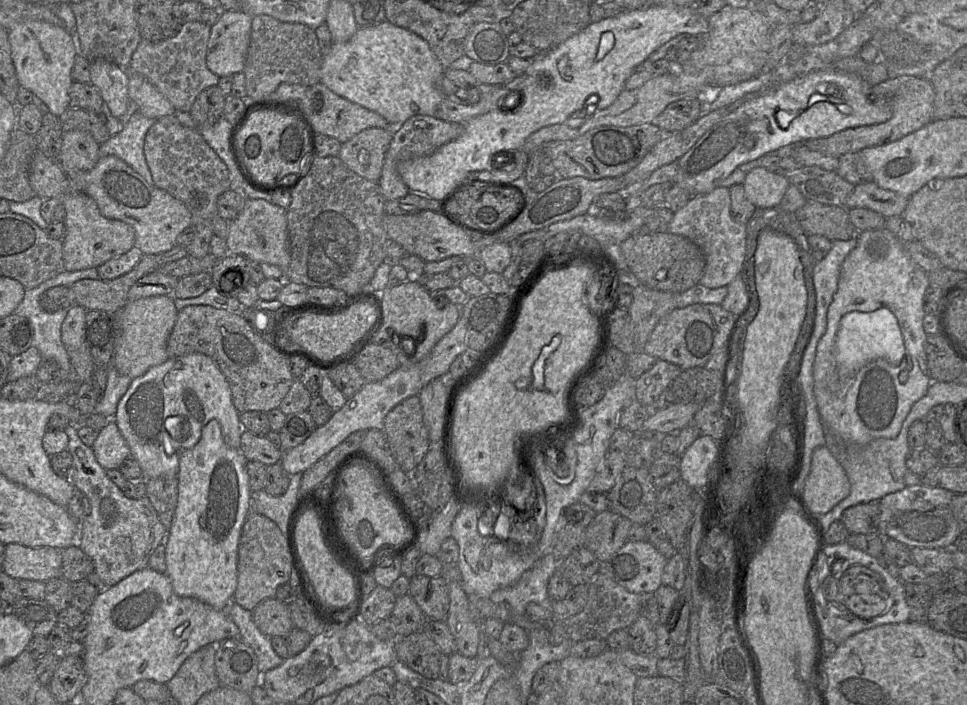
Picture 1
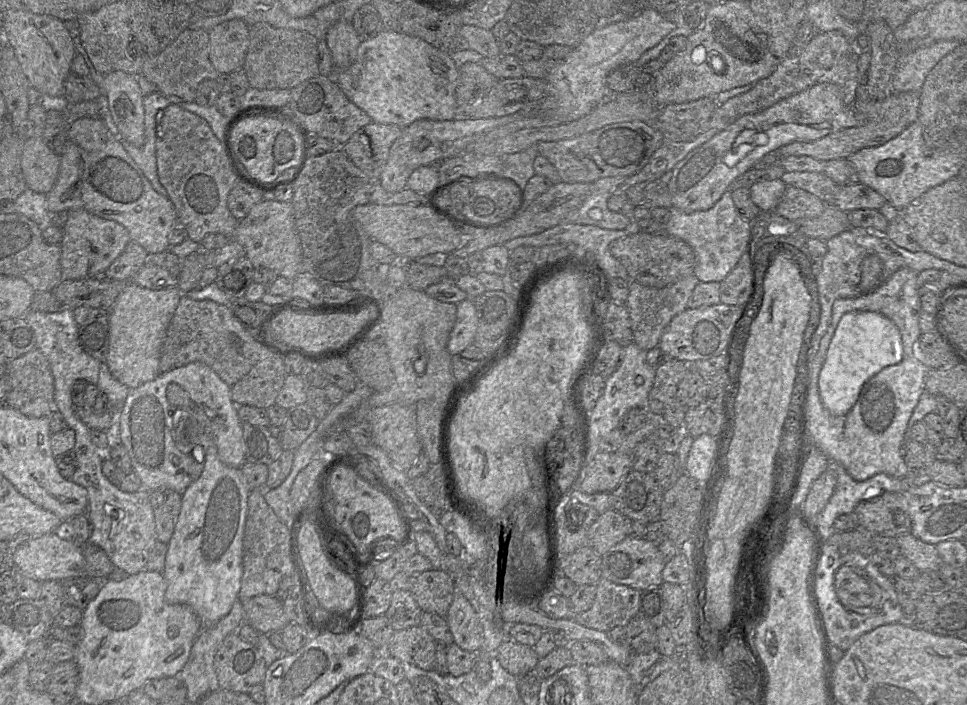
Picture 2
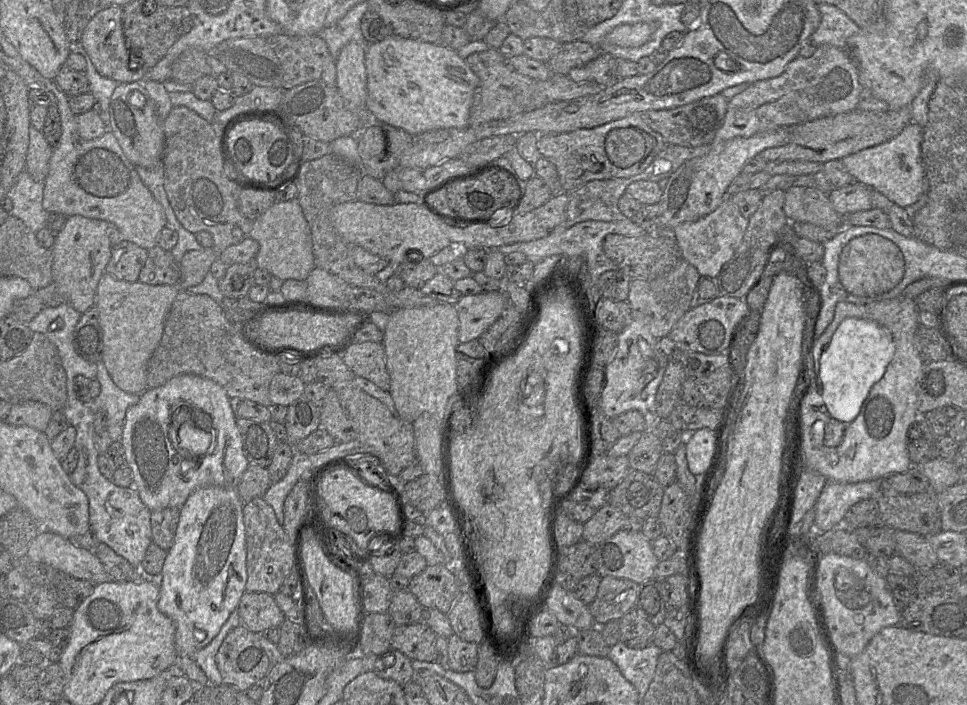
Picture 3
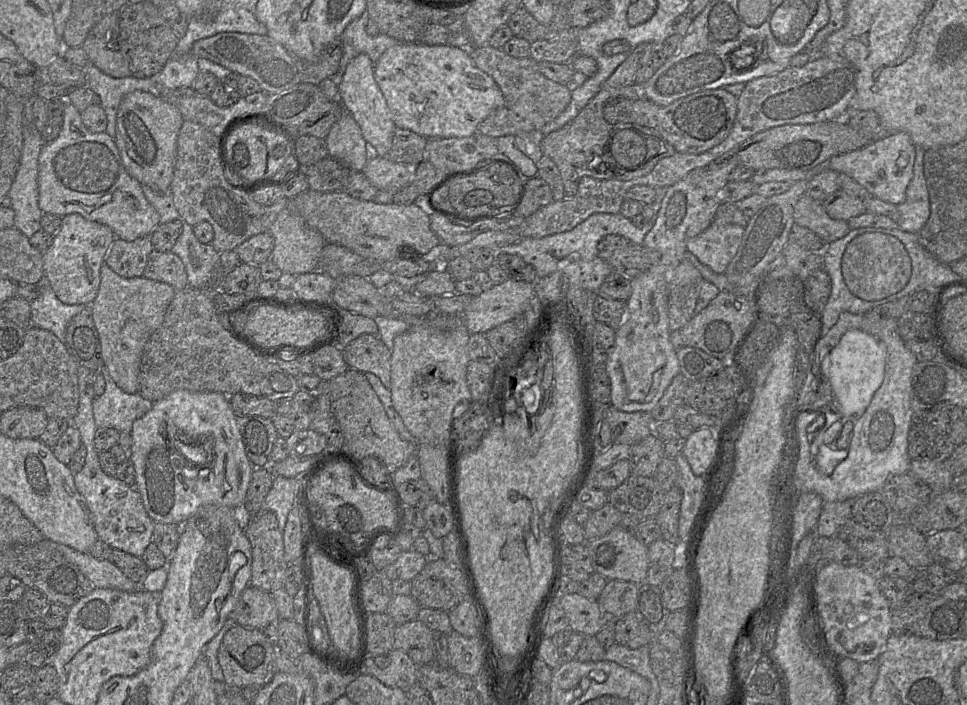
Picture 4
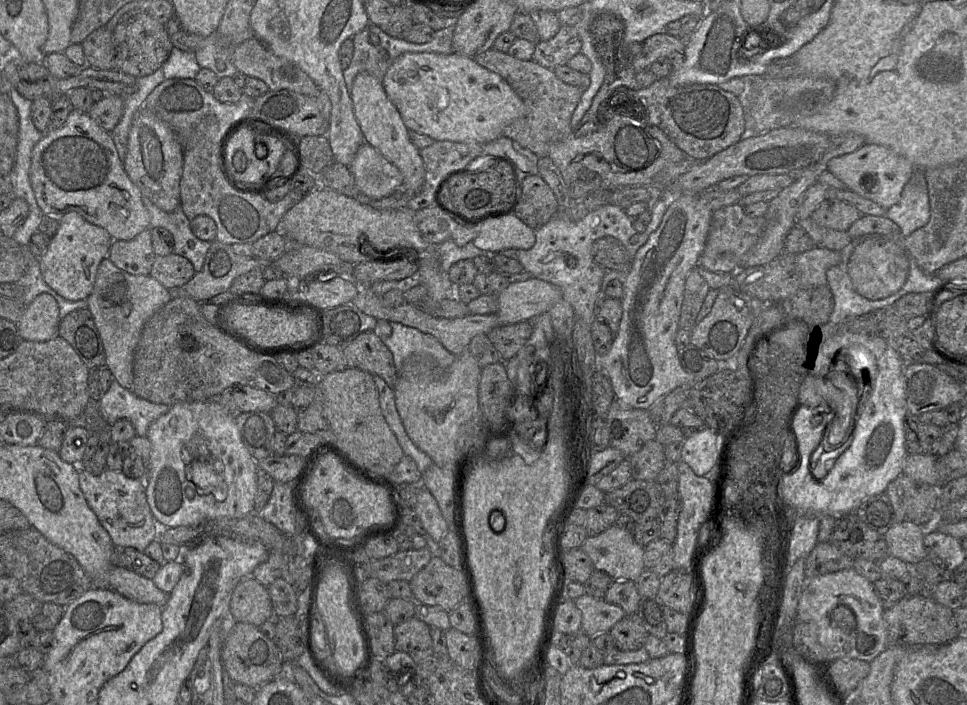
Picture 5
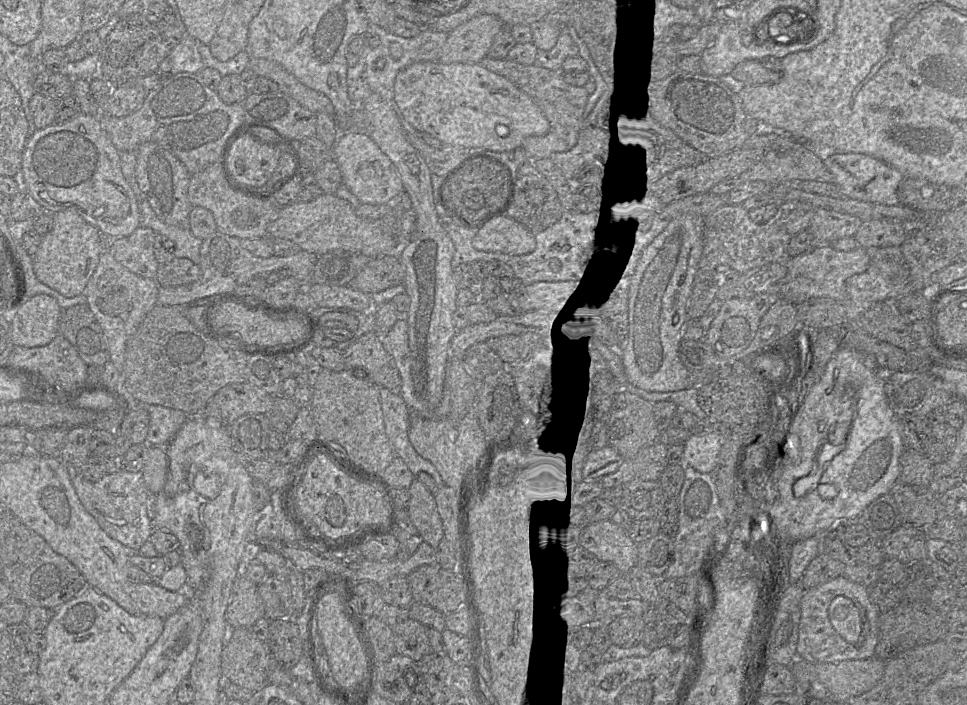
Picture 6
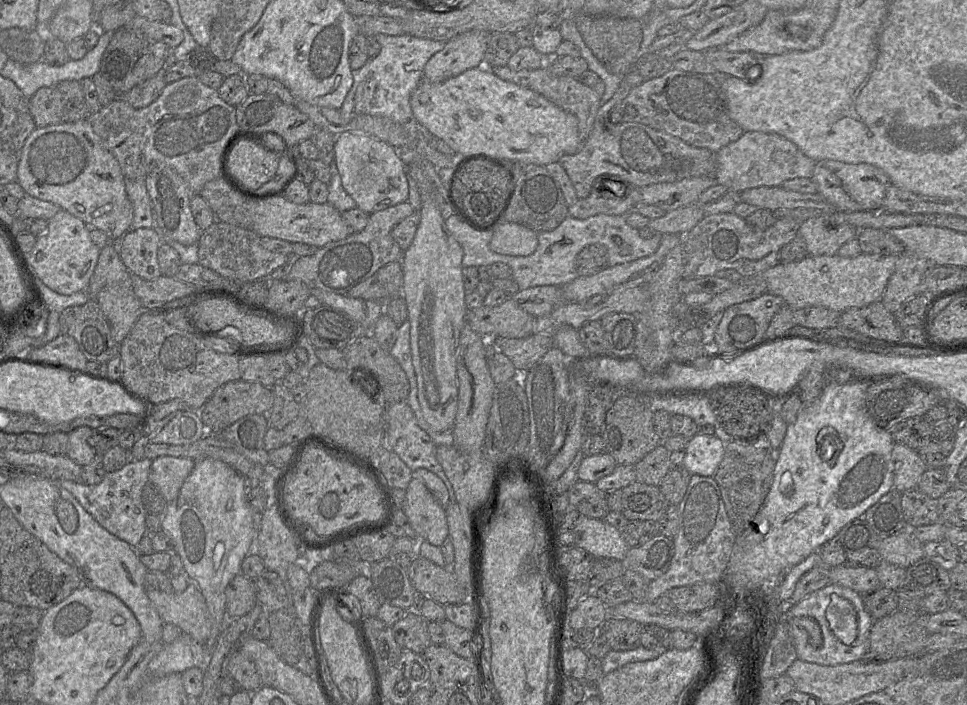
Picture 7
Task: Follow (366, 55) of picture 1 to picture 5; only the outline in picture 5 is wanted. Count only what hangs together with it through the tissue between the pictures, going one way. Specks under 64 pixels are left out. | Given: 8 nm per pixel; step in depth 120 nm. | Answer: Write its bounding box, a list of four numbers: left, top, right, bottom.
[381,52,526,144]

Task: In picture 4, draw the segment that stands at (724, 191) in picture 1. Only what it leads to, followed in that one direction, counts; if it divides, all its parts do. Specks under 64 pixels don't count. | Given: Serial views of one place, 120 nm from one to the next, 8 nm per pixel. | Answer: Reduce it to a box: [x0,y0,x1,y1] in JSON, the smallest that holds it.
[687,220,744,273]

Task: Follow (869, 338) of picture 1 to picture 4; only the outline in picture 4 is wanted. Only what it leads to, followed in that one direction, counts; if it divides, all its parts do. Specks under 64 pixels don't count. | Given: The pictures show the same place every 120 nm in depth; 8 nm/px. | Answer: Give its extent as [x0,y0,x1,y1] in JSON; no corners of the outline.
[828,329,886,423]

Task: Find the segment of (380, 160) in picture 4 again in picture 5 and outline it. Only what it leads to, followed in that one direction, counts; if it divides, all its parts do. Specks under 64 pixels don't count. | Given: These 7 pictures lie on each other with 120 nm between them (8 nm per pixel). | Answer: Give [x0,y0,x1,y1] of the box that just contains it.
[349,142,403,200]

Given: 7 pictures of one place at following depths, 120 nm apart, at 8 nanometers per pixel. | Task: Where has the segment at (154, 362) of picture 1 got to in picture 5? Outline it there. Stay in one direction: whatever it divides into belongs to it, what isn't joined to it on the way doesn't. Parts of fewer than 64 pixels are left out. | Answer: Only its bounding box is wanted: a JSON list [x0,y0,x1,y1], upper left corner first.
[87,258,173,390]

